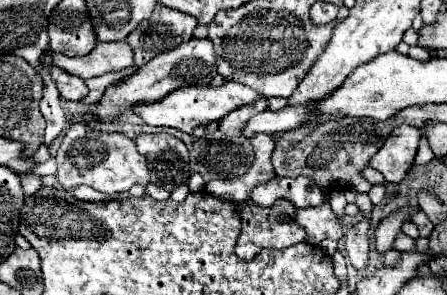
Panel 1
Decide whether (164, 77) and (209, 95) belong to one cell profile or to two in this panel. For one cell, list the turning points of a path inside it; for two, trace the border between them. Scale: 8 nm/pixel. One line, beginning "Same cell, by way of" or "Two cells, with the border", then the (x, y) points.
Two cells, with the border (132, 111), (136, 105), (158, 102), (161, 98), (165, 98), (167, 94), (173, 92), (173, 90), (177, 90), (177, 88), (211, 85)

